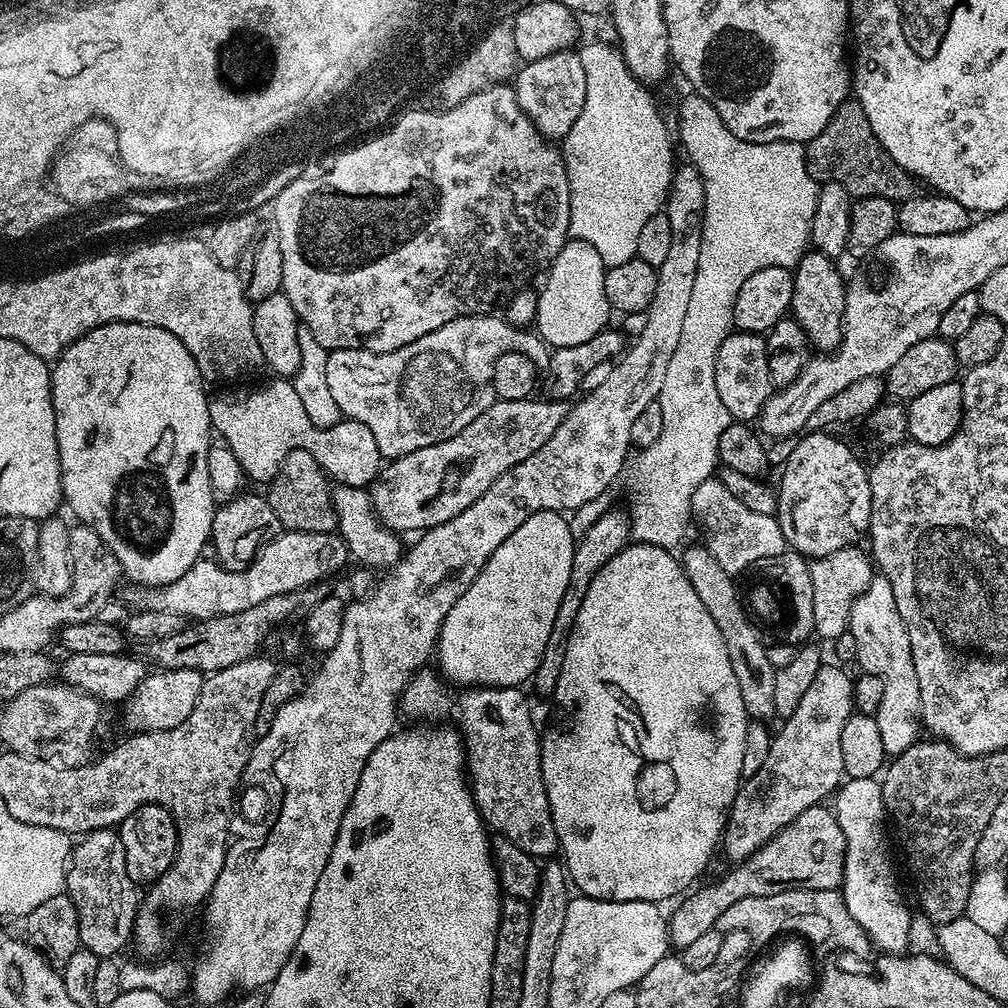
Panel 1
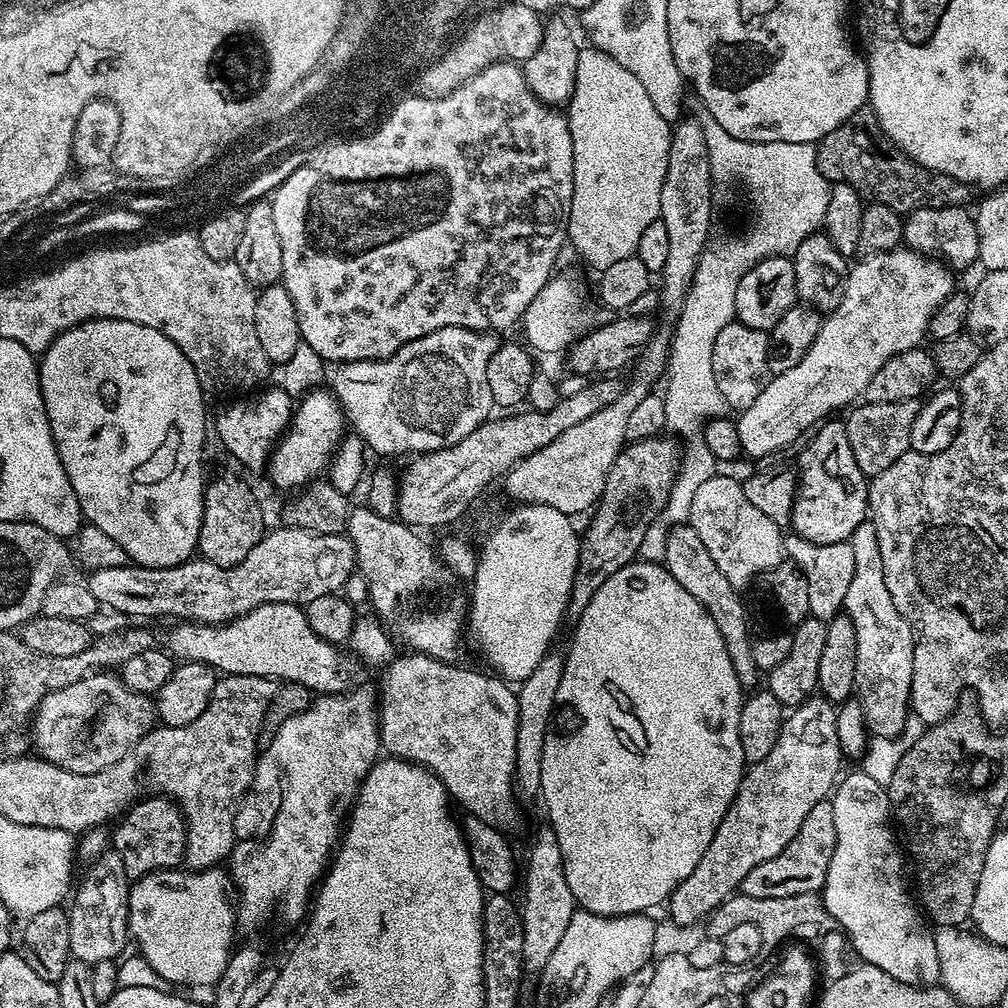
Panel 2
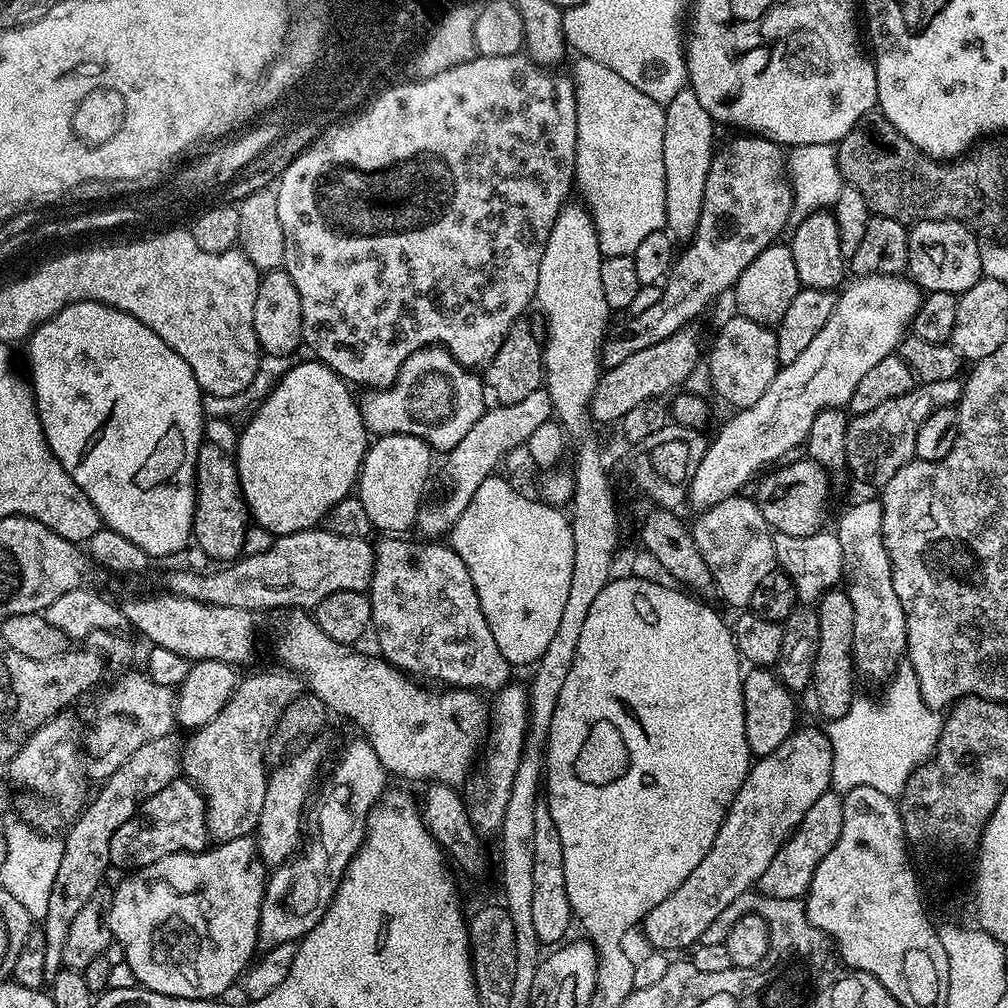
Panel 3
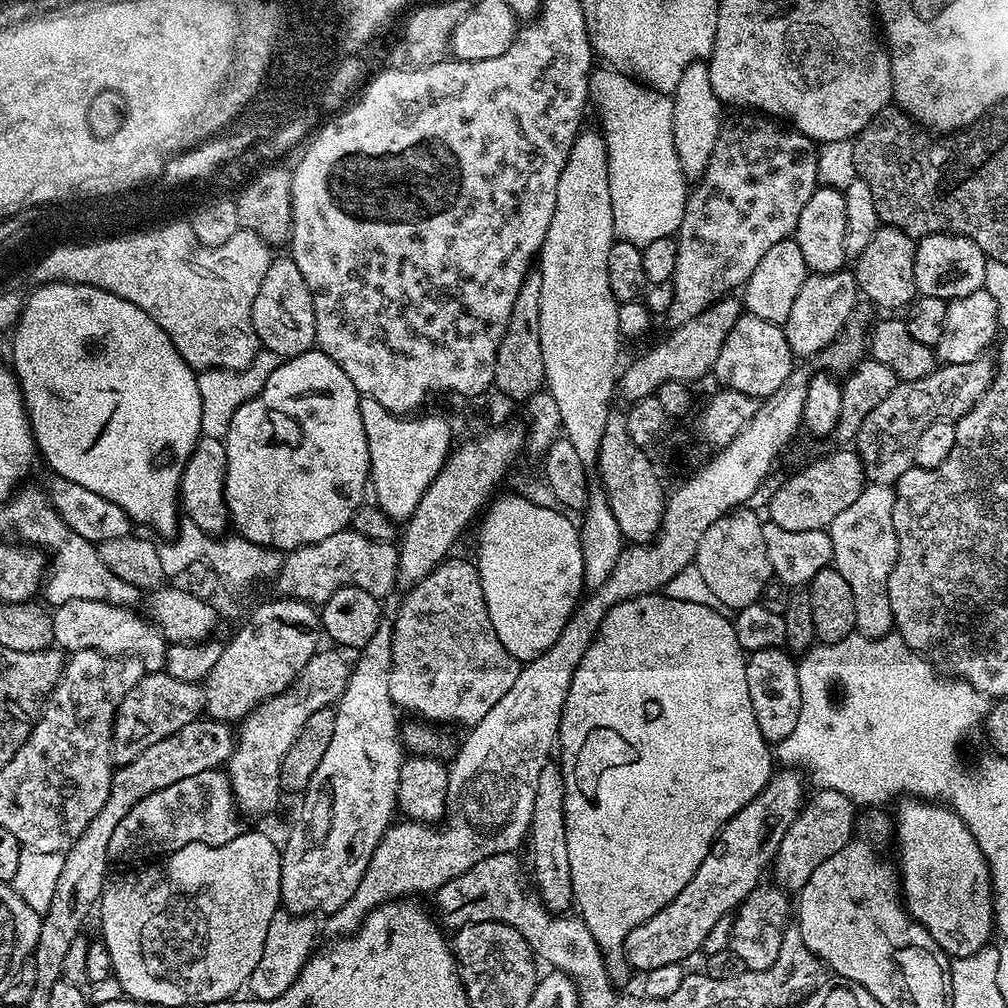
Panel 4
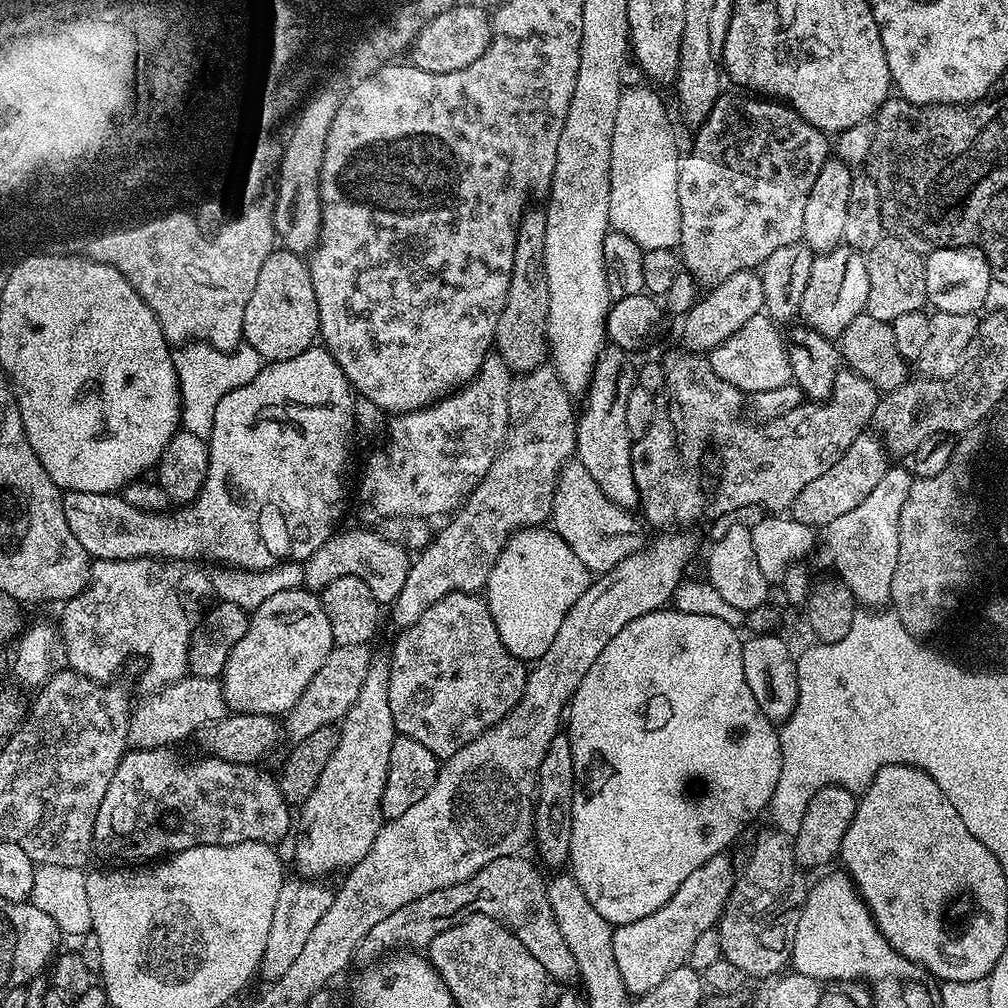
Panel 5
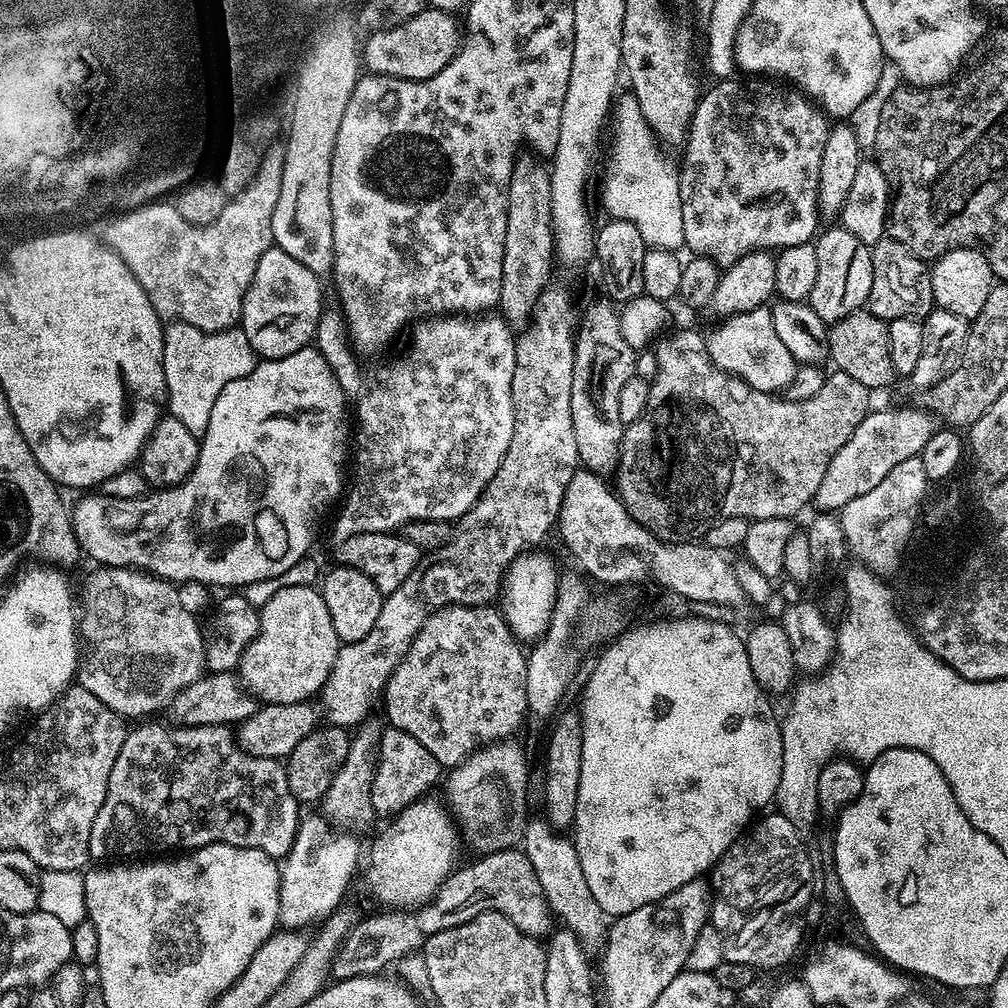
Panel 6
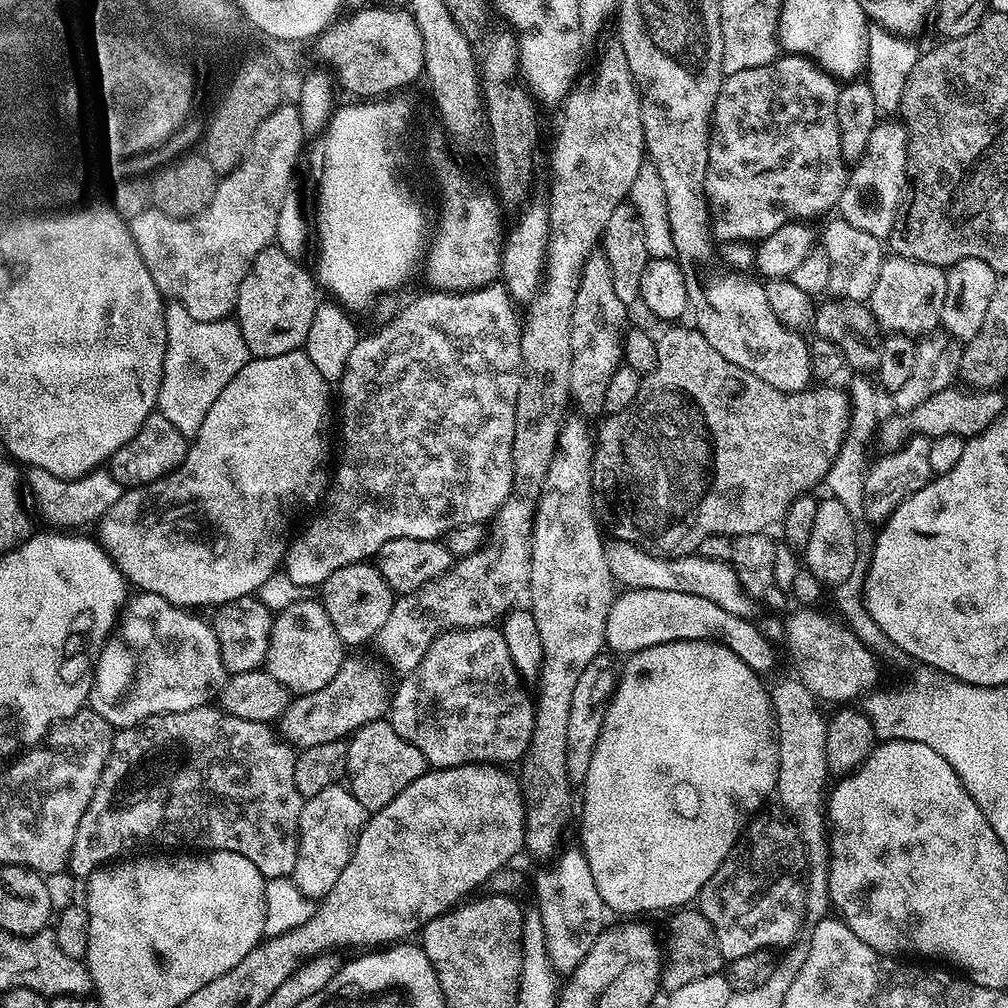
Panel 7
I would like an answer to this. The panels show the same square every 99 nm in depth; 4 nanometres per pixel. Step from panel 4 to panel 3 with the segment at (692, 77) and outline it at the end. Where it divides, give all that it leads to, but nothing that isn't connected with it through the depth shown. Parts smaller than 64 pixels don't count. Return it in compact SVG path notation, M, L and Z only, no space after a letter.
M685 86L664 108L664 137L662 162L666 166L666 218L667 231L673 241L687 242L696 232L702 214L706 178L710 174L712 148L712 115L698 102L691 87Z

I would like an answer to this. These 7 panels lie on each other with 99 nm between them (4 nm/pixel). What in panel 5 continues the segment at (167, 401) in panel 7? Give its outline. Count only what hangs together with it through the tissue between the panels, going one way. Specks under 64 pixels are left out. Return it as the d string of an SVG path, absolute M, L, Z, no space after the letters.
M185 342L173 351L172 361L180 383L180 423L183 431L198 434L198 438L203 440L212 437L214 410L218 410L218 402L222 402L230 390L238 390L238 386L254 382L266 363L262 354L246 342L241 342L232 352L223 352L203 342Z

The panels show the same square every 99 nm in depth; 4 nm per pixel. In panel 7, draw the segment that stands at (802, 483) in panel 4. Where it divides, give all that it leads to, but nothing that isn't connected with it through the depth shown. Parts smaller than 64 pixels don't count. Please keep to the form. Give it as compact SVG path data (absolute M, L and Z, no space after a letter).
M953 386L942 390L938 394L934 394L934 398L926 398L926 402L922 402L922 406L914 406L914 410L903 414L892 414L892 417L883 424L879 429L880 440L888 450L896 450L900 448L909 438L917 435L925 438L935 438L937 436L945 436L946 434L958 434L965 438L971 438L977 436L982 430L986 430L997 418L1006 410L1006 404L1004 404L1004 396L1000 390L991 391L964 391L959 392L959 387Z

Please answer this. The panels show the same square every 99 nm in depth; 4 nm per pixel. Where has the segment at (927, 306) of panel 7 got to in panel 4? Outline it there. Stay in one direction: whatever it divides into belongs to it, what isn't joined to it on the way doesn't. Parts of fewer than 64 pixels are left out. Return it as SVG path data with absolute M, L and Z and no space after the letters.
M882 226L870 238L866 250L854 262L854 275L857 289L872 304L880 308L900 308L912 303L918 293L914 282L914 254L916 245L913 237L907 236L902 230Z

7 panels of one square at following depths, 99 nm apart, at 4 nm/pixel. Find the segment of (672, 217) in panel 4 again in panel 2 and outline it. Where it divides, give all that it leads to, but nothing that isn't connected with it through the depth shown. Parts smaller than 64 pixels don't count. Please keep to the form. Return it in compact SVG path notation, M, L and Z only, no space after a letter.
M591 46L580 48L576 81L572 99L566 105L566 115L574 152L574 194L568 215L567 239L571 247L573 244L584 255L585 262L593 270L599 270L621 258L635 256L642 230L660 219L672 128L670 122L654 110L654 102L650 102L650 94L646 94L642 82L638 82L626 66L618 66L614 58Z

